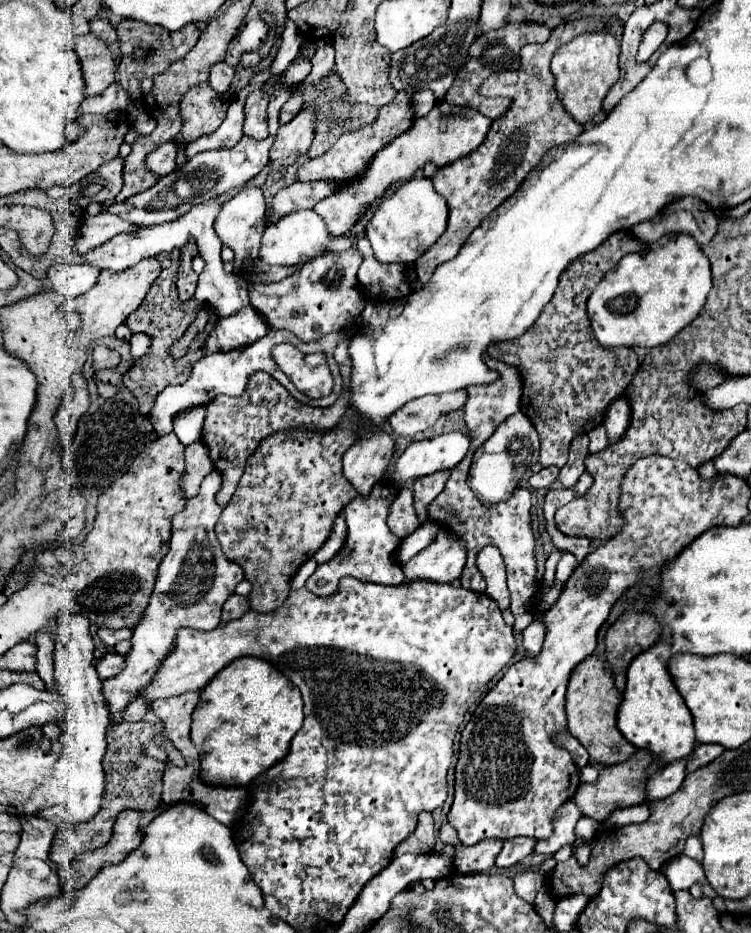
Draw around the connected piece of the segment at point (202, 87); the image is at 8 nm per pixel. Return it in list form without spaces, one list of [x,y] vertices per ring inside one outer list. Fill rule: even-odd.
[[[207,82],[197,84],[197,88],[189,88],[179,104],[183,118],[181,140],[193,142],[199,136],[213,134],[225,120],[229,102],[229,96],[213,92]]]

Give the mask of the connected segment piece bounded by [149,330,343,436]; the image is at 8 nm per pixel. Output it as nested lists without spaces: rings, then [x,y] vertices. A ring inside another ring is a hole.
[[[271,330],[267,336],[263,336],[261,340],[257,340],[255,344],[251,346],[245,346],[245,348],[239,348],[239,350],[231,350],[231,352],[215,352],[215,354],[209,354],[205,358],[201,358],[195,366],[193,366],[193,372],[189,376],[189,380],[181,386],[169,386],[165,388],[157,400],[155,400],[155,406],[153,410],[149,412],[149,420],[153,424],[153,430],[157,436],[165,436],[173,430],[173,416],[181,410],[187,410],[187,408],[195,408],[195,406],[205,406],[211,402],[213,396],[219,396],[219,394],[227,394],[227,396],[241,396],[241,392],[245,390],[245,384],[247,384],[247,378],[253,374],[253,372],[267,372],[271,374],[275,380],[279,380],[287,390],[289,394],[294,398],[297,398],[299,402],[303,404],[309,404],[309,406],[319,406],[319,408],[327,408],[331,406],[337,396],[343,391],[343,380],[340,375],[339,366],[335,364],[335,358],[333,358],[333,348],[335,348],[335,340],[337,340],[337,332],[333,334],[325,334],[319,342],[301,342],[297,340],[297,336],[293,336],[291,332],[285,332],[285,330]],[[279,342],[289,342],[293,344],[295,348],[299,348],[301,352],[323,352],[327,356],[327,364],[334,378],[333,392],[325,398],[309,398],[305,394],[301,394],[293,384],[291,380],[279,370],[279,366],[275,364],[273,356],[271,356],[271,348],[277,346]]]

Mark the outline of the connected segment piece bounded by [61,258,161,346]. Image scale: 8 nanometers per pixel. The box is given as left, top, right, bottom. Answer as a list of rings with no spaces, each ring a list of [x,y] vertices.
[[[145,258],[139,264],[135,264],[133,268],[113,274],[113,272],[101,272],[101,276],[97,278],[97,286],[93,286],[89,292],[73,298],[73,300],[65,300],[61,304],[61,308],[67,310],[75,310],[81,316],[81,326],[75,332],[75,340],[83,346],[87,346],[89,342],[97,340],[97,338],[109,338],[113,336],[115,328],[119,324],[123,324],[127,320],[129,314],[133,314],[139,304],[143,302],[147,290],[151,288],[151,284],[155,282],[155,278],[161,272],[161,264],[155,258]]]

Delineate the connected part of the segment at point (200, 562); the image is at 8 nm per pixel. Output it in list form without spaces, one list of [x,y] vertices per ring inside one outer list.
[[[217,470],[209,472],[201,482],[201,490],[195,498],[187,500],[183,512],[173,516],[173,536],[169,552],[159,564],[159,576],[155,582],[149,606],[141,616],[141,624],[133,630],[131,650],[125,654],[125,668],[119,676],[103,682],[103,696],[109,704],[111,722],[121,722],[121,712],[145,688],[157,672],[161,660],[173,648],[173,640],[181,626],[195,630],[213,630],[221,622],[221,608],[225,600],[235,592],[235,586],[243,580],[241,566],[227,560],[221,552],[221,544],[215,536],[215,524],[221,516],[221,506],[215,502],[215,494],[221,488],[221,476]]]

